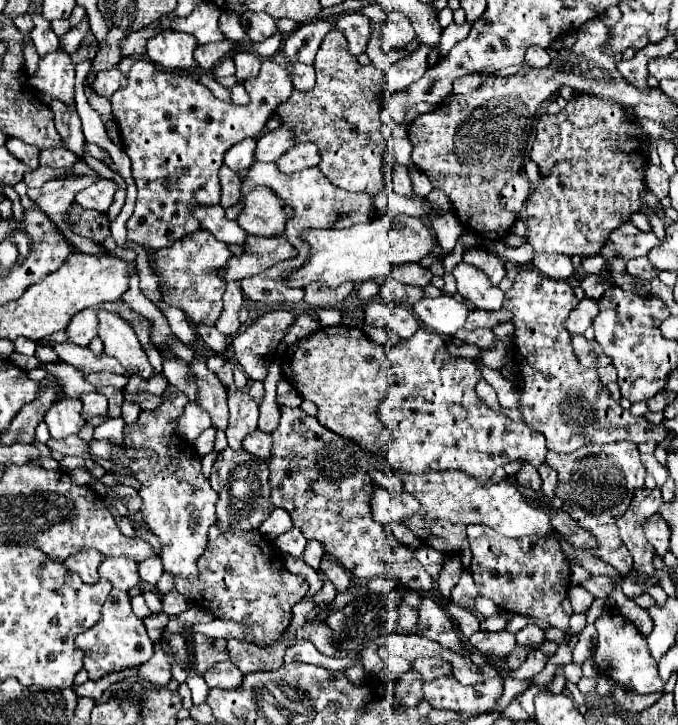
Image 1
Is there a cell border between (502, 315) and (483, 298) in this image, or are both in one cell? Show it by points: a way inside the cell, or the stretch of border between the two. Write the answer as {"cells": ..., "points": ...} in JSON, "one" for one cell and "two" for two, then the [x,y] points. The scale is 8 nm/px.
{"cells":"two","points":[[465,301],[471,302],[472,304],[474,304],[475,307],[481,308],[482,310],[494,311],[502,309],[503,307]]}

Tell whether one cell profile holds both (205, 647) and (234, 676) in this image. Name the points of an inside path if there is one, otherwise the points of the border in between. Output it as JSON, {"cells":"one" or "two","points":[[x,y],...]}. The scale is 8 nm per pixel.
{"cells":"two","points":[[203,675],[206,673],[206,670],[209,670],[214,664],[229,659]]}

